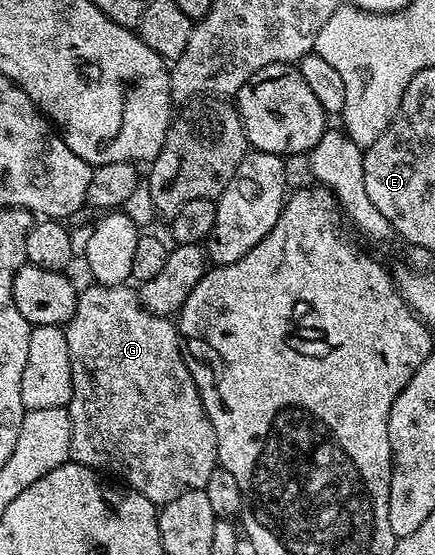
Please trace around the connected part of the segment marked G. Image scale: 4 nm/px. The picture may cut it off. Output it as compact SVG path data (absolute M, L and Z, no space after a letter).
M90 284L78 296L76 312L64 329L68 340L68 360L72 364L72 396L70 397L70 457L82 466L89 466L98 472L111 470L114 474L126 478L125 485L131 490L148 496L154 505L161 508L167 506L176 496L184 496L189 490L205 490L208 476L212 476L214 467L218 465L218 449L216 448L216 432L204 412L204 404L200 400L200 392L188 372L182 359L182 348L178 336L177 325L170 318L161 318L158 314L148 312L138 301L137 293L129 290L129 285L100 286Z

